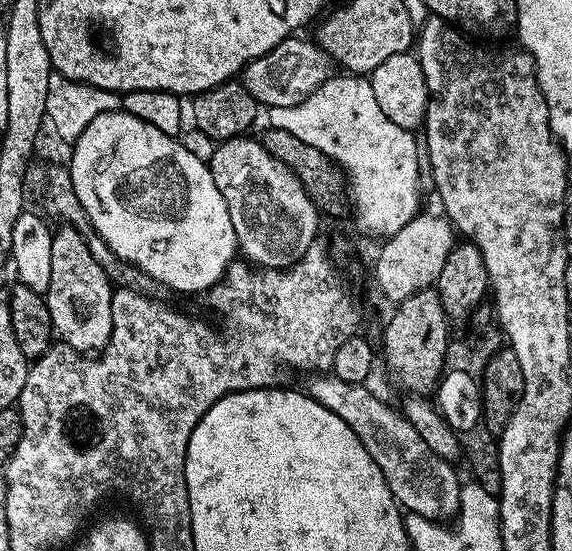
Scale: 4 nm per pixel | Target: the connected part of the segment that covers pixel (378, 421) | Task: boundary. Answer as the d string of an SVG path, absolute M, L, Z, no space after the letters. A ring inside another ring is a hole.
M332 375L314 377L317 378L307 386L309 396L323 407L335 411L335 415L339 415L339 419L343 419L343 423L347 423L355 435L359 435L359 443L367 447L367 455L371 455L379 471L383 471L383 479L387 479L387 487L391 487L391 495L402 510L418 513L438 523L456 518L462 482L457 481L454 466L435 455L435 451L423 443L419 431L411 427L404 412L397 410L396 413L387 402L380 401L369 390L368 384L343 383L343 379Z

